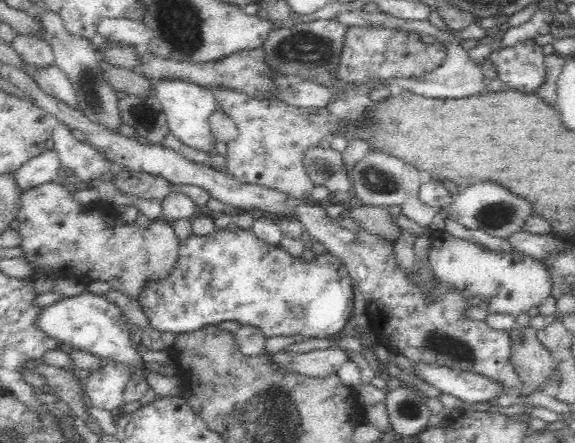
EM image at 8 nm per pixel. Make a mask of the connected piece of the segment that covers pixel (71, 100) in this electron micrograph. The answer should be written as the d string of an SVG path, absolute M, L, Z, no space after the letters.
M57 66L46 67L39 70L28 70L27 74L33 77L33 80L46 92L62 101L64 104L76 109L79 109L78 100L68 76Z

